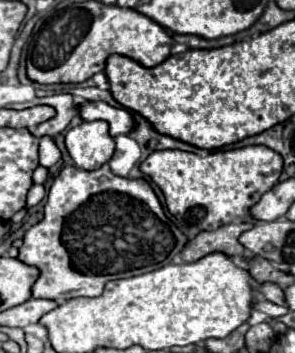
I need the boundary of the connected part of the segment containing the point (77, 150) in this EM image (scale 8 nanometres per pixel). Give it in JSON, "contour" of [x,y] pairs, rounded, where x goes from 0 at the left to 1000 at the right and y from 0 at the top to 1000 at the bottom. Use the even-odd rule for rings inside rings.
{"contour":[[[353,340],[278,346],[224,374],[224,419],[264,476],[325,482],[386,436],[386,391]]]}

